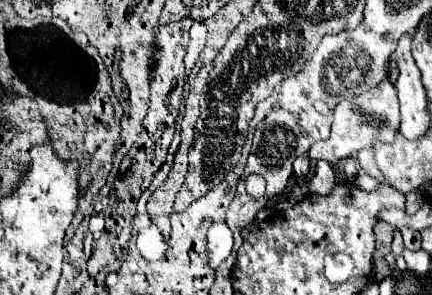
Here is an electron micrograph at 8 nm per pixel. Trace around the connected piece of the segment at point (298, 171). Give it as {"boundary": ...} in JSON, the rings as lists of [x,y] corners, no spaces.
{"boundary":[[[306,154],[298,156],[298,158],[294,160],[294,176],[296,176],[296,178],[304,178],[304,176],[308,174],[308,170],[310,170],[310,160],[308,160],[308,156],[306,156]]]}

